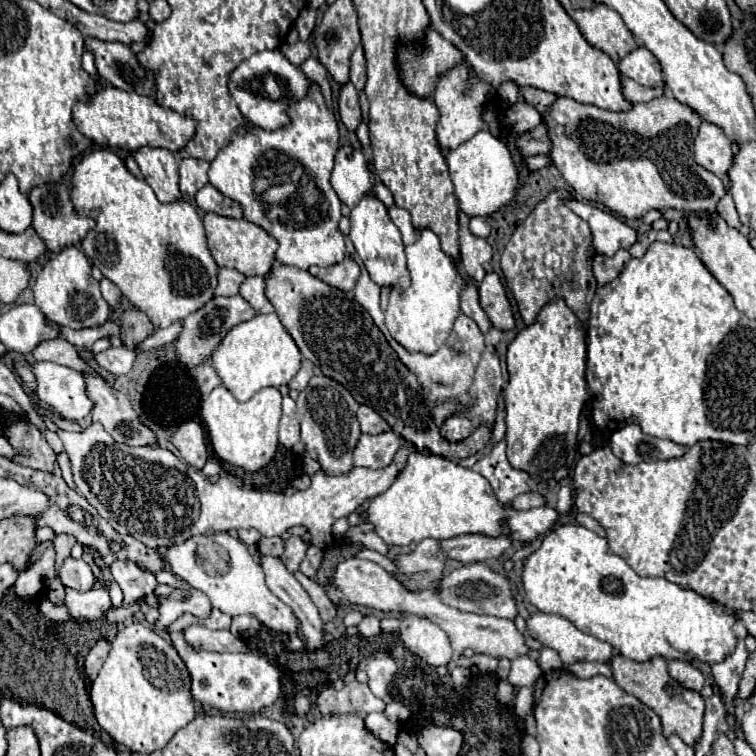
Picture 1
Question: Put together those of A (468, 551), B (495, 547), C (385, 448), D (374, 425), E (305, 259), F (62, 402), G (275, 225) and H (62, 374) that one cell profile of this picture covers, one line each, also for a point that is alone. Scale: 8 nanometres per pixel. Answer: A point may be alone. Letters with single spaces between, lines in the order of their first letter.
A B
C
D
E G
F H

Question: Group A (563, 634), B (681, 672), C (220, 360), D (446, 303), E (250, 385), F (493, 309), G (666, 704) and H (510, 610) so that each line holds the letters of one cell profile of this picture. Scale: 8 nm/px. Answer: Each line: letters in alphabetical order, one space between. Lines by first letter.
A
B
C E
D
F
G
H

